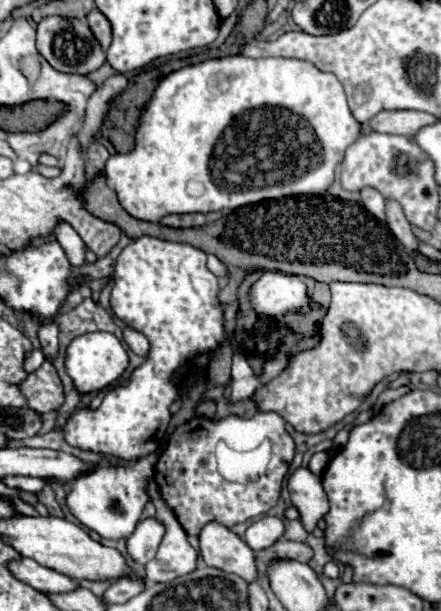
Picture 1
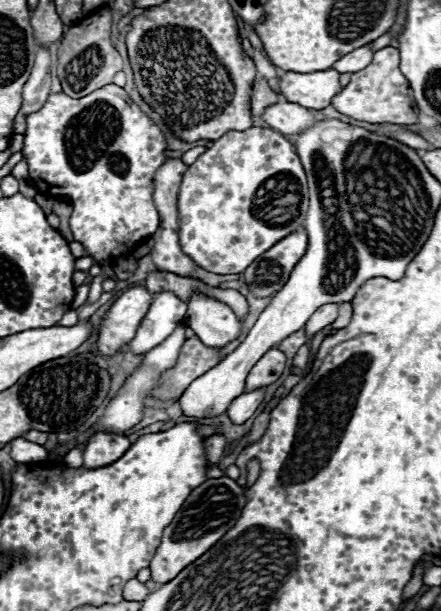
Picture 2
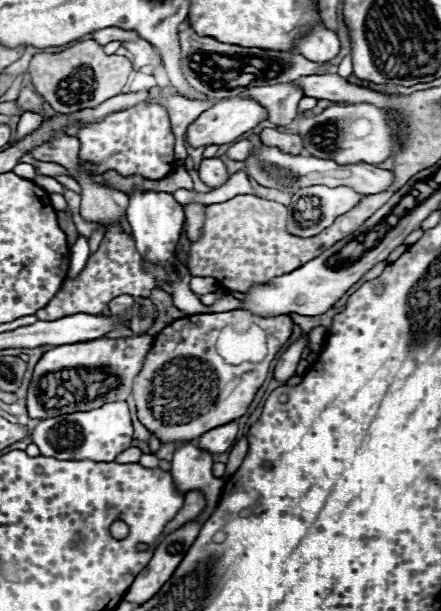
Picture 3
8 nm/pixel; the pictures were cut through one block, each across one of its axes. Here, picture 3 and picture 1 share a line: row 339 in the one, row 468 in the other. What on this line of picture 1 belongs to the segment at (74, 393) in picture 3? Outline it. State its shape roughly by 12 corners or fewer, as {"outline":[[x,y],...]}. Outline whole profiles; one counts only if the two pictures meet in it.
{"outline":[[156,454],[134,466],[100,462],[70,484],[82,526],[130,538],[148,502]]}

